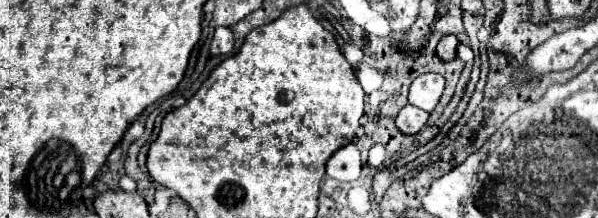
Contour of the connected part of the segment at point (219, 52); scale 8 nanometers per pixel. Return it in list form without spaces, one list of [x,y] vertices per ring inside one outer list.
[[[216,28],[214,38],[210,42],[210,52],[214,56],[228,56],[234,48],[234,34],[228,28]]]

